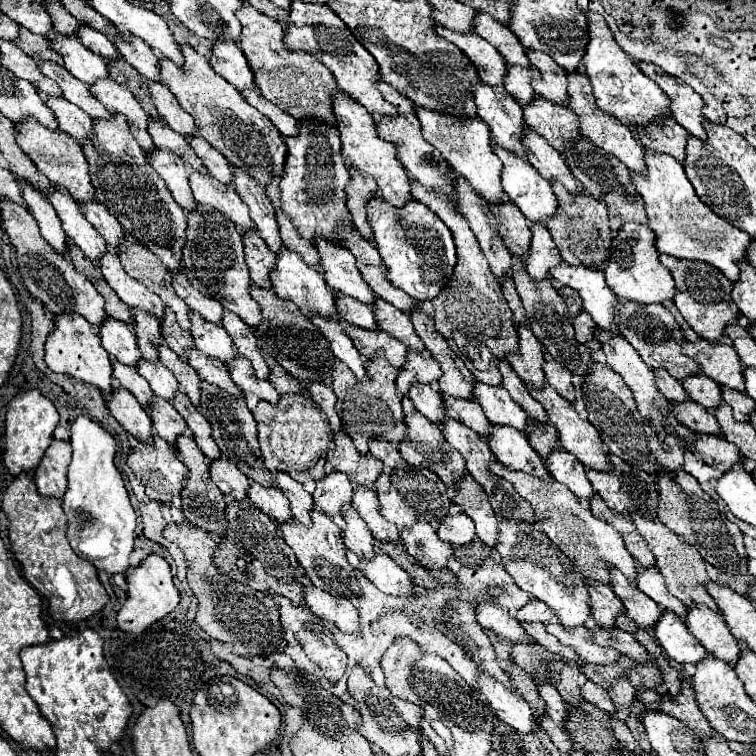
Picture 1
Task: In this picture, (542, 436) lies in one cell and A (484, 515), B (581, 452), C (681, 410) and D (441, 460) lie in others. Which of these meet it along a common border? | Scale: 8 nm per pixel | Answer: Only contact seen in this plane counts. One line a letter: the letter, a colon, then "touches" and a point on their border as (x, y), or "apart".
A: apart
B: touches (557, 433)
C: apart
D: apart

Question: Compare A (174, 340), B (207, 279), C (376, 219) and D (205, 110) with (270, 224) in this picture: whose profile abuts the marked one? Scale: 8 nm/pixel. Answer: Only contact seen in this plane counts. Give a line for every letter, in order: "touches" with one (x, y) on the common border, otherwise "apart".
A: apart
B: apart
C: apart
D: touches (250, 176)

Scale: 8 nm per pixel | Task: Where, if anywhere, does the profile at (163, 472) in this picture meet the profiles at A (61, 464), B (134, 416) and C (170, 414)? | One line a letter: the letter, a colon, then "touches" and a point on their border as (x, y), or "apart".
A: apart
B: touches (149, 444)
C: touches (164, 440)

